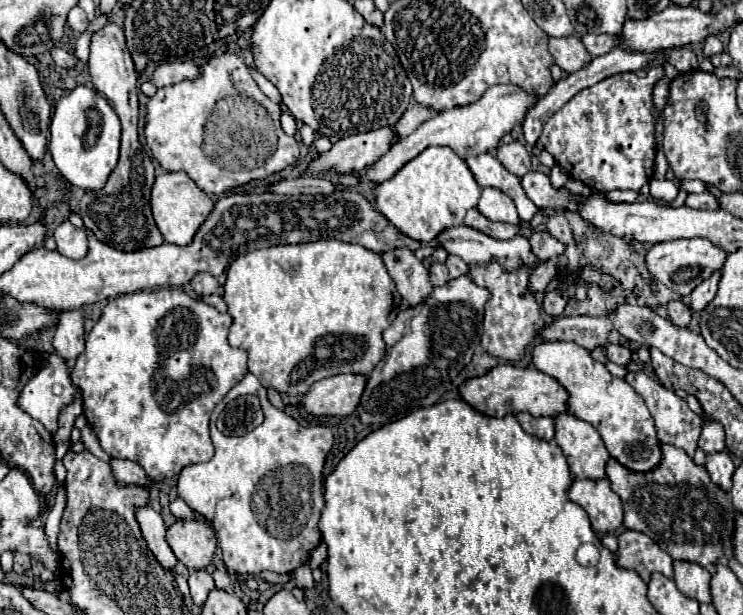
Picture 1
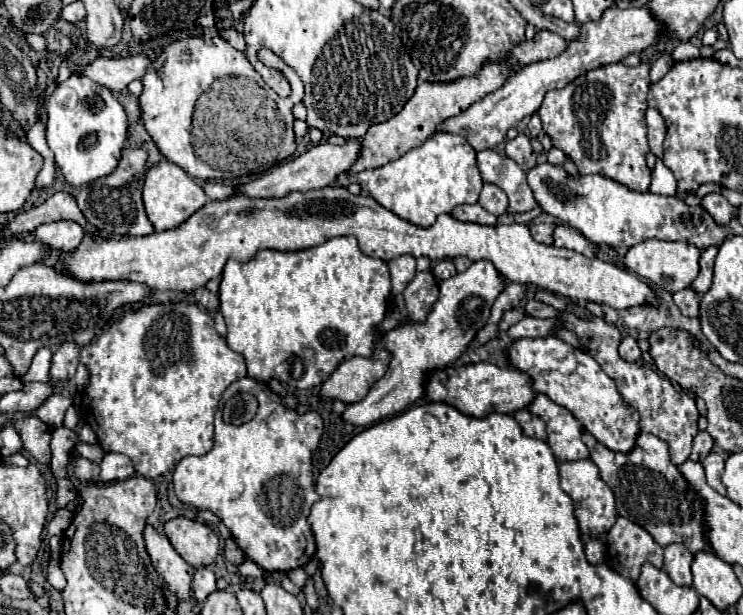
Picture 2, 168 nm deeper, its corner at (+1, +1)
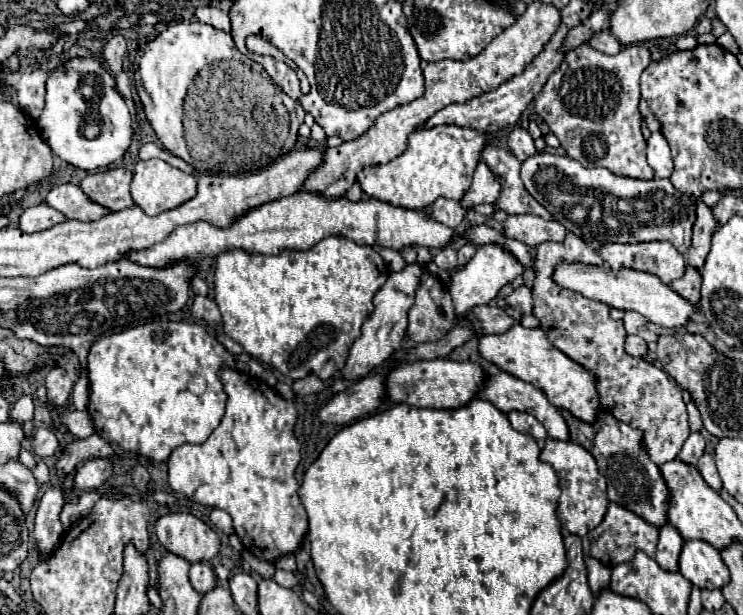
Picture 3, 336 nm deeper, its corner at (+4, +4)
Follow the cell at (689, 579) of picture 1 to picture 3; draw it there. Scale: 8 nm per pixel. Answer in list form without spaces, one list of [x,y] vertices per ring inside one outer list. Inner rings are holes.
[[[663,524],[663,528],[659,530],[659,542],[653,556],[655,562],[667,572],[677,572],[681,548],[683,548],[681,534],[671,524]]]

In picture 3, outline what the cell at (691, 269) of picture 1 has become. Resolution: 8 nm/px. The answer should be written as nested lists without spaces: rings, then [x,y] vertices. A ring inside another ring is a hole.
[[[643,242],[643,244],[601,244],[599,254],[611,270],[633,268],[659,276],[671,284],[685,272],[685,258],[671,242]]]

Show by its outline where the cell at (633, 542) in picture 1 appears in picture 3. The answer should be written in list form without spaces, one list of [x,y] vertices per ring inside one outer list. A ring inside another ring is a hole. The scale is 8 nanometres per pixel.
[[[611,502],[603,522],[597,528],[593,528],[587,536],[583,536],[581,540],[583,540],[585,556],[597,558],[605,566],[615,566],[619,562],[629,562],[637,550],[643,550],[649,556],[653,556],[657,538],[659,538],[659,528],[655,528],[653,524],[647,524],[641,516],[635,516],[635,512]]]

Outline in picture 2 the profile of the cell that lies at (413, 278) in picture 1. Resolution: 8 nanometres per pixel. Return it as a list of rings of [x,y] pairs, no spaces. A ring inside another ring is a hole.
[[[418,271],[404,289],[404,303],[412,321],[424,321],[432,303],[438,299],[438,283],[432,271]]]

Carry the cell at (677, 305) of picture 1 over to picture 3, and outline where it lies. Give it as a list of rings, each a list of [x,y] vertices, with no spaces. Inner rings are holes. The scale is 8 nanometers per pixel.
[[[687,266],[685,274],[671,282],[671,288],[677,294],[681,294],[683,298],[687,298],[691,304],[697,304],[699,302],[699,288],[701,288],[701,274],[699,274],[699,270]]]

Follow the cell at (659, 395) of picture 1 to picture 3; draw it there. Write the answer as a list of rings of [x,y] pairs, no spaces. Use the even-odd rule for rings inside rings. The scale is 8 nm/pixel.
[[[567,234],[563,242],[543,242],[535,250],[535,280],[533,280],[533,316],[541,322],[541,330],[547,334],[549,342],[567,354],[573,362],[581,364],[597,378],[597,392],[603,410],[611,412],[617,420],[627,422],[631,428],[643,432],[641,446],[647,456],[657,464],[675,460],[683,442],[689,436],[687,410],[681,398],[683,390],[669,380],[669,376],[655,364],[643,358],[633,358],[625,352],[625,328],[621,320],[609,316],[611,306],[589,300],[577,292],[561,288],[553,282],[551,274],[555,266],[563,262],[581,262],[603,266],[603,258],[595,248],[585,244],[579,236]]]

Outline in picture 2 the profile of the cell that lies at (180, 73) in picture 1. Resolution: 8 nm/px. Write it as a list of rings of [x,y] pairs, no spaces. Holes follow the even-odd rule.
[[[130,55],[124,59],[98,57],[90,65],[86,65],[82,69],[82,73],[112,91],[120,91],[130,81],[142,79],[148,73],[150,65],[152,65],[152,61],[146,55]]]

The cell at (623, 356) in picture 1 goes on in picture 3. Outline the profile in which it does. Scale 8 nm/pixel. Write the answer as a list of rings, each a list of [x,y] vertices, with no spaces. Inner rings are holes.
[[[627,336],[625,340],[625,350],[631,356],[645,356],[647,354],[647,342],[641,336]]]

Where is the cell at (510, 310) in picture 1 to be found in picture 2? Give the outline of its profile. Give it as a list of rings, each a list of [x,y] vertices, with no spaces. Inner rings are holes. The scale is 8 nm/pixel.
[[[510,309],[510,311],[506,311],[506,315],[504,315],[502,321],[498,323],[498,333],[506,333],[506,331],[508,331],[514,323],[518,323],[522,317],[524,317],[524,313],[518,311],[518,309]]]

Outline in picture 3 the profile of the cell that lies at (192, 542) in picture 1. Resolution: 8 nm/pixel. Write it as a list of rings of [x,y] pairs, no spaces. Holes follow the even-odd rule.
[[[165,514],[155,522],[159,542],[187,562],[209,562],[219,552],[219,536],[193,514]]]

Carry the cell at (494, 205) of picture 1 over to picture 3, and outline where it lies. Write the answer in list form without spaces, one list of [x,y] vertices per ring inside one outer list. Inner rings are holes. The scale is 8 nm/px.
[[[479,160],[475,172],[473,172],[473,182],[471,188],[463,194],[463,198],[459,200],[459,204],[463,204],[463,208],[471,210],[477,204],[495,204],[501,192],[501,184],[497,180],[497,176],[487,168],[487,164],[483,160]]]

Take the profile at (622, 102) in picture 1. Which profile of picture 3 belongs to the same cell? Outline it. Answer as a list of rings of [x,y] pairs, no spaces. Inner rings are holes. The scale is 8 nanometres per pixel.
[[[583,44],[571,50],[563,64],[549,76],[547,84],[535,96],[535,112],[547,122],[551,132],[559,138],[567,156],[581,162],[585,168],[603,166],[617,176],[651,180],[653,168],[645,160],[645,138],[641,134],[641,114],[639,114],[639,76],[649,66],[649,50],[641,44],[631,44],[615,56],[601,54],[591,46]]]

